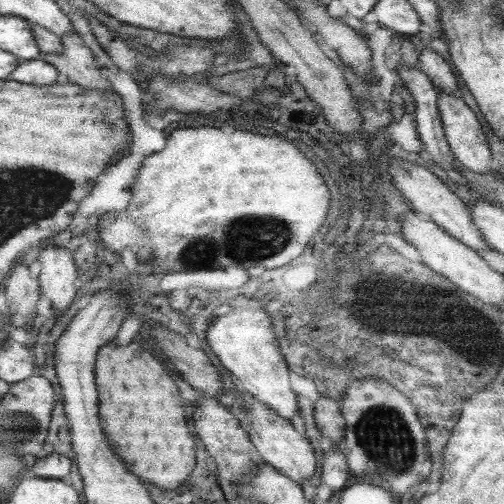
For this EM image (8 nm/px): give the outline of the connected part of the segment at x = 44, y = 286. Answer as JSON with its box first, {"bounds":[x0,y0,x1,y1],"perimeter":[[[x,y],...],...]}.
{"bounds":[32,242,76,312],"perimeter":[[[47,242],[32,255],[39,259],[41,269],[38,289],[57,312],[65,312],[76,291],[76,268],[72,255],[64,248]]]}

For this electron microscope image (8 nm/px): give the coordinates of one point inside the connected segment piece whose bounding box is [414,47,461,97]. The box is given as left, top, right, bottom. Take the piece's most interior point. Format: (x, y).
(431, 64)

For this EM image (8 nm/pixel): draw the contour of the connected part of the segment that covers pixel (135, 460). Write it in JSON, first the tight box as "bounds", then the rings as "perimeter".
{"bounds":[94,339,195,492],"perimeter":[[[136,339],[119,347],[107,342],[96,353],[94,378],[99,426],[103,436],[115,446],[115,454],[125,462],[127,472],[140,478],[144,484],[147,482],[169,492],[181,486],[192,471],[195,442],[187,428],[173,380],[140,345]]]}

